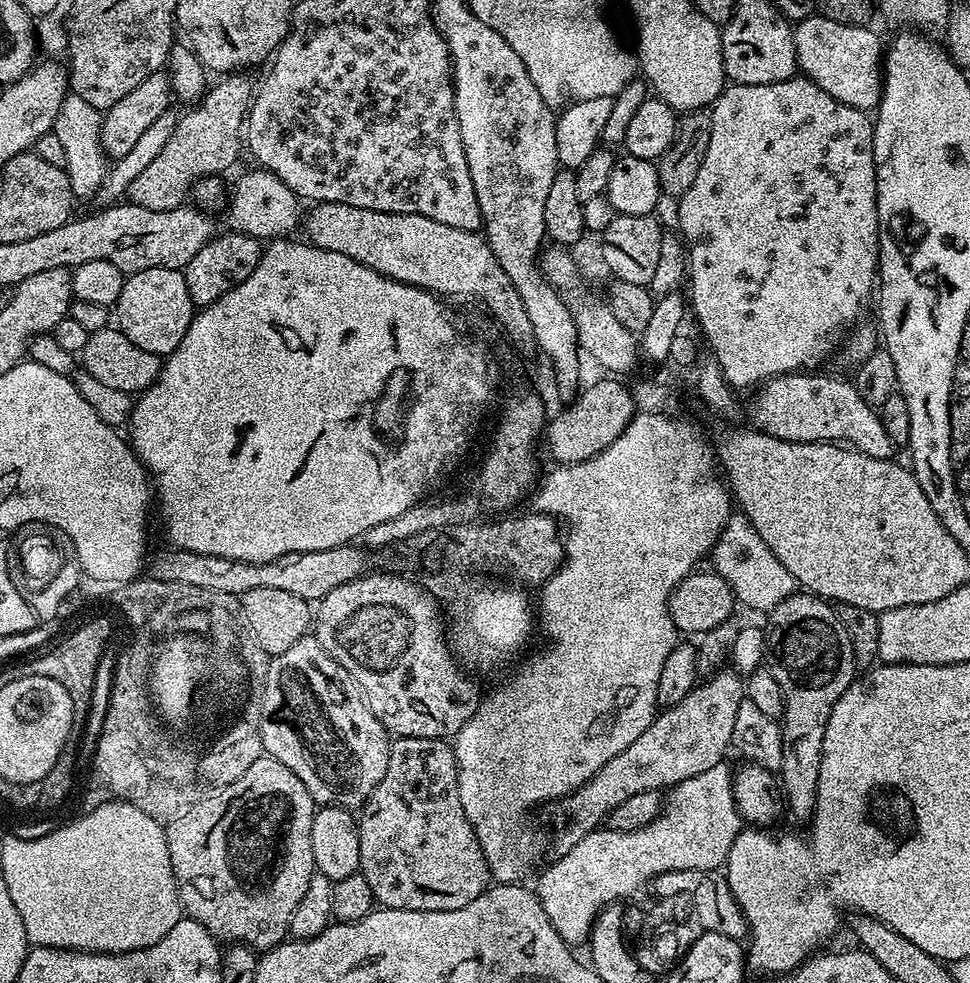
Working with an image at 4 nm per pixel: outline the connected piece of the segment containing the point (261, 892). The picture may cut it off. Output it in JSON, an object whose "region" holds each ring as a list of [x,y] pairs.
{"region":[[[267,754],[258,757],[254,764],[236,781],[230,782],[217,791],[213,796],[208,796],[205,800],[190,805],[188,809],[184,808],[173,820],[167,821],[163,825],[166,846],[170,850],[170,866],[176,875],[176,889],[180,895],[180,907],[183,915],[189,920],[206,926],[206,930],[217,942],[239,942],[257,950],[277,948],[279,944],[283,944],[285,940],[289,939],[290,918],[294,918],[294,910],[298,910],[298,902],[302,902],[302,898],[306,894],[306,886],[310,886],[310,878],[316,872],[314,850],[310,846],[310,830],[314,826],[318,805],[315,800],[310,798],[310,790],[306,790],[306,786],[302,786],[302,778],[298,778],[298,774],[294,774],[294,770],[282,766],[282,762],[278,762]]]}

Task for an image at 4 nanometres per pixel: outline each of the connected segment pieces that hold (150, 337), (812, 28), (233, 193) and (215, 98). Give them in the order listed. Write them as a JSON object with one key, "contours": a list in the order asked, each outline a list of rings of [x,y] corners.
{"contours":[[[[141,268],[139,272],[131,273],[114,306],[114,320],[120,332],[126,334],[134,346],[142,346],[142,350],[150,350],[150,354],[161,358],[170,355],[182,338],[186,338],[193,315],[190,290],[186,290],[186,278],[178,268]]],[[[813,14],[799,21],[791,33],[799,71],[826,90],[830,98],[838,98],[838,102],[866,113],[879,109],[882,91],[882,47],[870,29],[863,24],[843,24]]],[[[256,170],[260,172],[244,172],[236,180],[236,185],[230,188],[230,203],[227,205],[226,213],[232,219],[231,227],[238,232],[244,232],[248,236],[255,236],[261,242],[271,242],[277,238],[287,237],[296,228],[302,220],[302,211],[300,212],[301,201],[296,193],[286,186],[274,173],[267,170]]],[[[228,74],[216,85],[214,83],[200,97],[195,106],[189,107],[185,116],[181,115],[174,126],[174,134],[170,134],[170,142],[162,146],[158,158],[130,182],[126,193],[129,204],[146,206],[146,210],[174,210],[181,207],[189,199],[192,185],[206,176],[220,176],[235,162],[242,152],[242,133],[246,128],[246,117],[248,109],[254,99],[254,84],[247,80],[244,74]]]]}

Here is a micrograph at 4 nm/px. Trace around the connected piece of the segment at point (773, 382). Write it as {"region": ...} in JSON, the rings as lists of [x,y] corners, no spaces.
{"region":[[[792,374],[787,378],[770,379],[757,391],[752,400],[752,420],[757,429],[769,432],[790,442],[799,444],[831,444],[839,442],[844,446],[851,446],[856,451],[866,454],[870,458],[892,460],[894,446],[880,420],[880,413],[873,405],[868,404],[862,394],[858,394],[855,383],[848,380],[811,380],[808,374]]]}

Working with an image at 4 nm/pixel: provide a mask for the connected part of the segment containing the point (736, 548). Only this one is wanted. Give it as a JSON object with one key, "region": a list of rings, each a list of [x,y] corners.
{"region":[[[742,514],[729,517],[718,542],[711,550],[711,560],[713,571],[732,587],[734,597],[742,606],[744,604],[754,610],[769,612],[796,590],[795,580],[786,566],[774,557],[774,552]]]}

